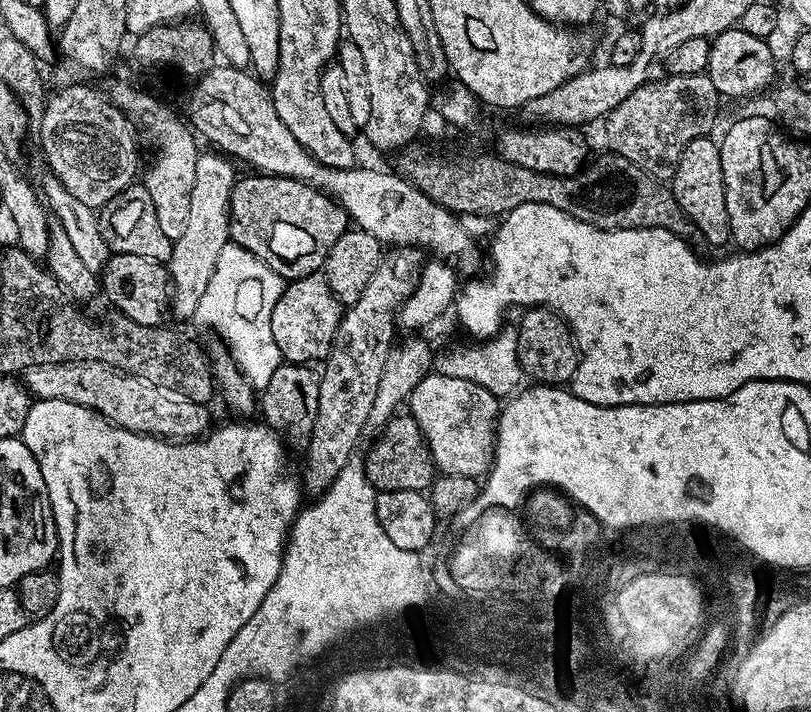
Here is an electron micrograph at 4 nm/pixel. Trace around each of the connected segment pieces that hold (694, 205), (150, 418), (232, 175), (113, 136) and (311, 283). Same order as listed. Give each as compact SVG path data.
M711 135L699 136L686 146L686 150L682 150L682 162L678 162L678 170L671 178L670 187L678 206L682 206L682 210L688 215L693 229L704 235L705 242L727 245L732 231L726 210L720 146L712 139Z
M79 360L69 364L31 364L22 373L22 383L36 400L69 400L86 406L109 424L131 432L167 438L172 442L191 440L205 431L205 405L195 404L178 390L166 390L137 376L125 376L102 362Z
M216 150L201 151L198 166L194 166L194 190L190 190L190 215L186 221L182 238L172 242L172 253L167 262L168 277L172 279L172 295L170 297L170 312L180 320L191 321L202 302L202 294L206 294L206 286L214 275L214 266L218 266L218 254L222 254L222 246L230 243L228 223L230 222L230 194L238 179L237 165L227 155Z
M73 82L61 87L47 97L44 113L38 121L40 128L40 144L44 147L44 156L48 159L51 175L59 178L62 186L78 198L78 202L90 205L93 210L104 207L110 198L133 183L136 176L136 140L132 137L133 125L124 113L119 112L103 91L95 92L81 82Z
M318 271L306 278L298 278L285 283L284 292L278 298L278 302L274 302L274 310L270 314L270 334L274 334L274 342L278 342L278 350L287 363L311 365L316 362L312 360L323 361L331 352L341 317L341 302L330 290L330 282L326 282L323 271Z

